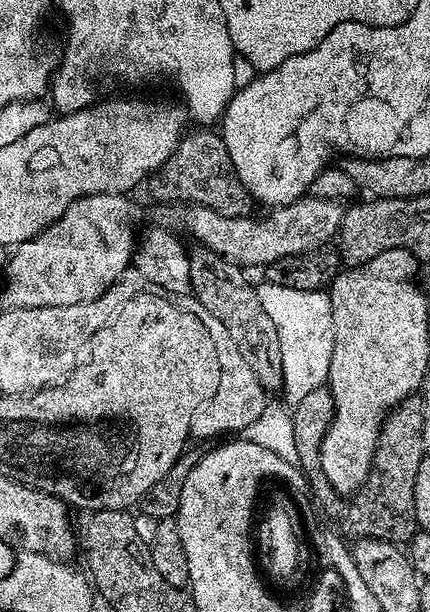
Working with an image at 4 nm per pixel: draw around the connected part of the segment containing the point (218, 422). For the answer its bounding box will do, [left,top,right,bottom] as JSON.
[174,292,266,439]

